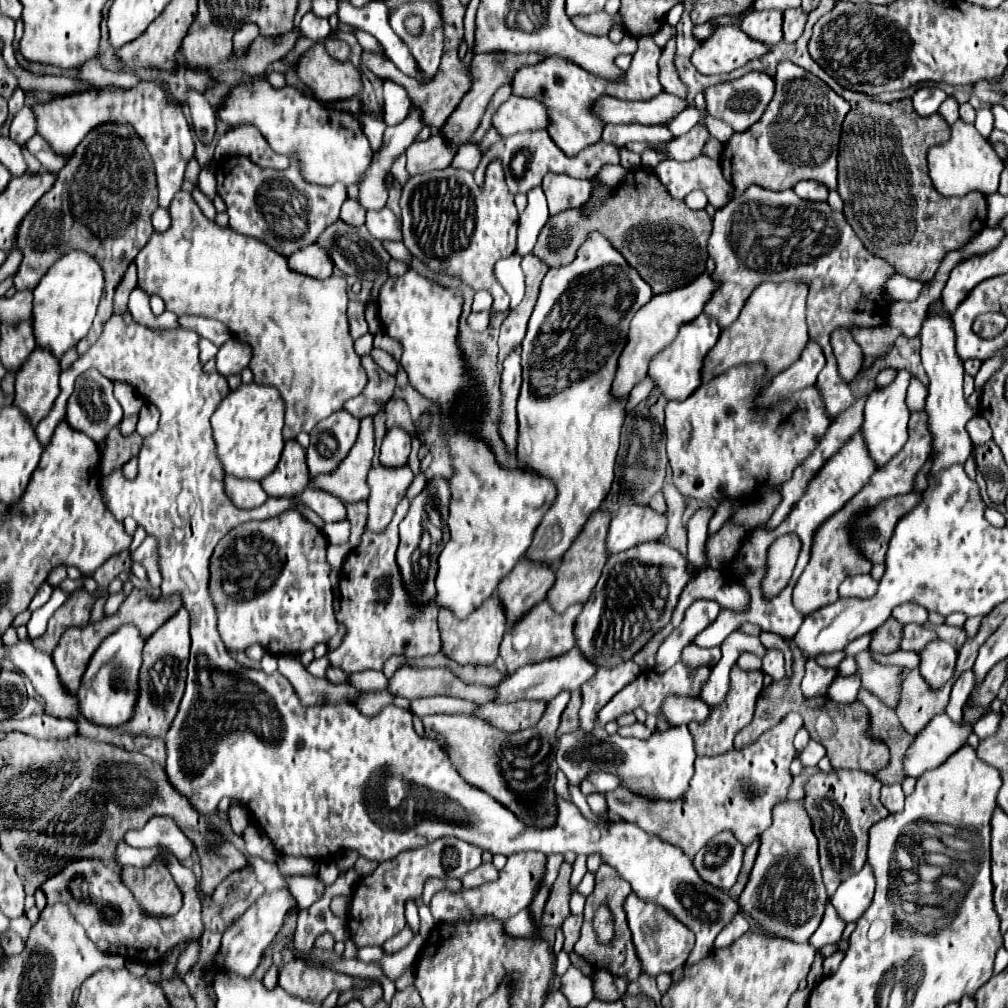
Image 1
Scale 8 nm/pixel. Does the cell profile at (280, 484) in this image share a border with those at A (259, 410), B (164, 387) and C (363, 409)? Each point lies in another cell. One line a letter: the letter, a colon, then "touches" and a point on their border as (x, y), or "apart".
A: touches (277, 462)
B: touches (294, 495)
C: apart

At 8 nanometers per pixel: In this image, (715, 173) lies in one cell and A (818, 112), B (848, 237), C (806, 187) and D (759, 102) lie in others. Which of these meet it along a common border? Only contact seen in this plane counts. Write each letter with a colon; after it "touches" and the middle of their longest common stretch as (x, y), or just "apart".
A: touches (726, 177)
B: touches (726, 203)
C: apart
D: apart

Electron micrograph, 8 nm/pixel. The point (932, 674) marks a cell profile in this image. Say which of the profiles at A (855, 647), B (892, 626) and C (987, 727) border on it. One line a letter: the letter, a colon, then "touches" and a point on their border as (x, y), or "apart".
A: apart
B: apart
C: apart

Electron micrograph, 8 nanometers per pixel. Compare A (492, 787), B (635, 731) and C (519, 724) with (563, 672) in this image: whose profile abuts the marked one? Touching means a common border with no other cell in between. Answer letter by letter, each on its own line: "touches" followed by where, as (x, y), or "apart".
A: touches (559, 693)
B: apart
C: touches (521, 700)

